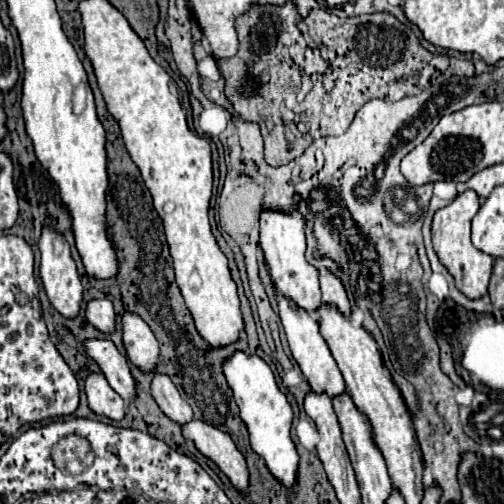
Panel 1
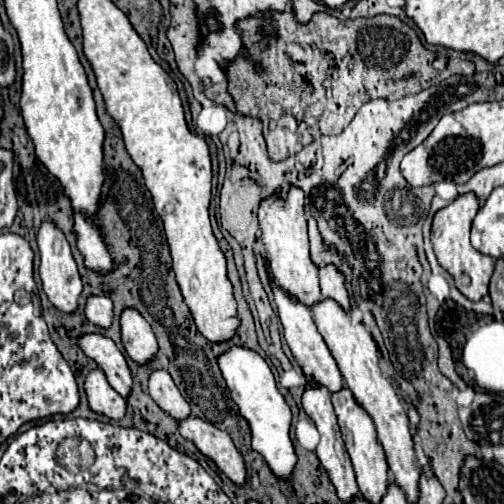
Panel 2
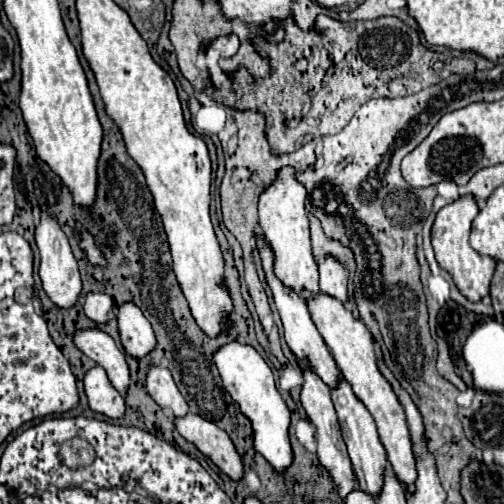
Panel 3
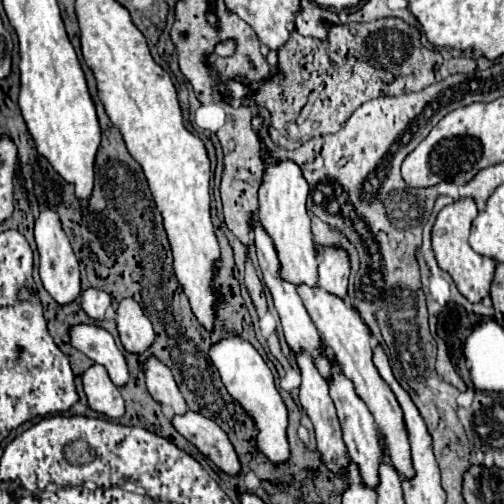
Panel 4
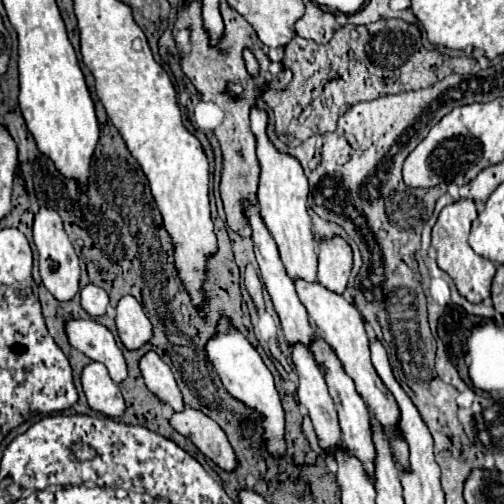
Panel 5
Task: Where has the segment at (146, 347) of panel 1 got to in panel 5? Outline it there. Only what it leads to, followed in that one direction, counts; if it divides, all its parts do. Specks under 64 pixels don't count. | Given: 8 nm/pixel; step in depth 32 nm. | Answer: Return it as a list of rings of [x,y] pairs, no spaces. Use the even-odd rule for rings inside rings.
[[[124,296],[116,306],[116,328],[128,350],[140,350],[152,340],[152,324],[134,296]]]

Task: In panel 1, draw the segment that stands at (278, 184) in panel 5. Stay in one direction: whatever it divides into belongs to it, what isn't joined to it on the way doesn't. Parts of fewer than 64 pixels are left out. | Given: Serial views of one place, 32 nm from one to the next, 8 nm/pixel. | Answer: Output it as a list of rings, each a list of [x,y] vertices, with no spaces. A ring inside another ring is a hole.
[[[264,210],[260,216],[260,248],[268,262],[268,272],[274,280],[276,290],[292,300],[296,306],[304,308],[306,312],[316,312],[322,304],[320,288],[318,288],[318,270],[308,264],[304,250],[306,250],[306,232],[304,232],[304,218],[300,212],[282,214],[274,210]]]

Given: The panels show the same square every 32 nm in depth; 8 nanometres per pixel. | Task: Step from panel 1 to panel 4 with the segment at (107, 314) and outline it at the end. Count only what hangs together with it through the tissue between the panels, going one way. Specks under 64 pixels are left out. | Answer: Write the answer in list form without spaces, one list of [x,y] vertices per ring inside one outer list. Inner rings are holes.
[[[88,288],[82,294],[82,308],[92,320],[98,320],[98,322],[104,320],[106,318],[106,310],[110,308],[110,304],[112,304],[112,300],[110,300],[110,296],[106,292]]]

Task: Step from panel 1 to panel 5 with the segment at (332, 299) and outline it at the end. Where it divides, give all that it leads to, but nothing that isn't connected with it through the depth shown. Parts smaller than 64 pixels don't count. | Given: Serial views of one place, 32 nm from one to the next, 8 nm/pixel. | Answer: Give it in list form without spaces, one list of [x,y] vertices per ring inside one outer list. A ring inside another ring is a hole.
[[[342,238],[318,242],[318,282],[330,292],[344,294],[352,270],[352,250]]]

